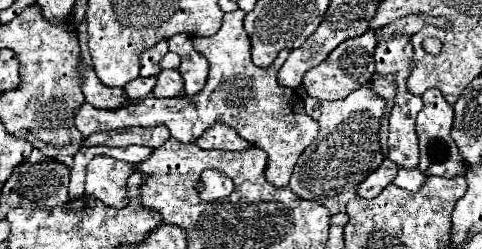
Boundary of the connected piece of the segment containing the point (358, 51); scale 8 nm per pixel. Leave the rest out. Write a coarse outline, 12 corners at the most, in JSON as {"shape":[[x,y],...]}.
{"shape":[[374,30],[304,74],[312,98],[340,100],[374,76]]}

